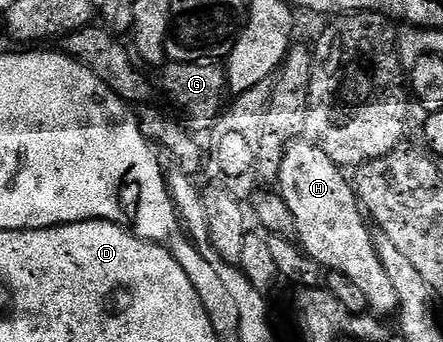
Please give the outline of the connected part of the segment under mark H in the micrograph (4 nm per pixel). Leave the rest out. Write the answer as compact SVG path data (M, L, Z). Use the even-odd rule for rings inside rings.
M301 138L286 146L276 188L282 193L284 202L288 202L288 210L292 210L297 243L315 265L348 277L356 286L356 290L364 294L371 313L394 312L400 304L400 298L396 290L392 290L392 282L388 282L388 274L384 274L380 258L376 254L374 232L368 223L367 213L362 207L362 201L358 199L355 185L351 181L349 184L346 176L347 173L339 168L336 162L332 162L332 158L328 158L328 154L320 150L320 146L313 144L309 138Z

